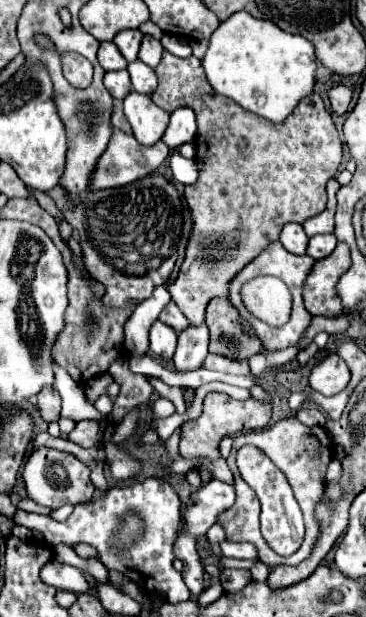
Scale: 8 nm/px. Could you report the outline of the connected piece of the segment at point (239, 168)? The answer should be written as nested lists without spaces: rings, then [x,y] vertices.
[[[164,51],[164,57],[154,71],[158,75],[158,87],[152,93],[152,101],[168,113],[172,113],[176,107],[192,107],[198,123],[198,135],[194,143],[200,177],[194,185],[184,187],[184,199],[188,203],[194,227],[186,245],[186,257],[180,273],[166,289],[188,321],[192,325],[200,325],[204,323],[204,311],[210,299],[228,295],[228,283],[244,269],[244,265],[256,259],[256,255],[260,255],[268,243],[278,241],[280,227],[284,227],[284,223],[304,223],[308,217],[324,211],[328,201],[326,183],[338,173],[342,163],[342,143],[330,111],[316,93],[306,97],[294,109],[294,113],[286,117],[284,123],[274,125],[272,121],[246,111],[232,99],[218,95],[206,81],[200,61],[192,55],[180,59]]]

